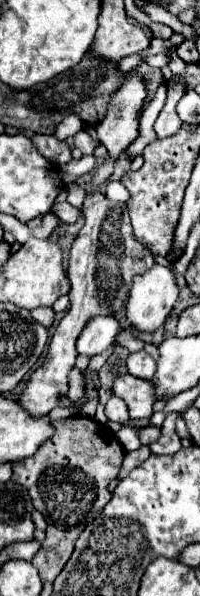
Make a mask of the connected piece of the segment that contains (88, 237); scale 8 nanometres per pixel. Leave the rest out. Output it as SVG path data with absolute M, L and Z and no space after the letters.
M95 189L93 193L87 195L83 203L83 217L85 225L79 231L77 239L73 241L67 267L67 277L71 281L71 291L69 291L71 307L59 321L51 337L45 361L31 373L23 393L17 399L17 403L27 413L35 413L35 417L47 415L53 407L71 405L71 401L67 399L67 375L71 367L75 367L75 357L77 357L75 341L83 331L83 327L87 325L87 319L93 319L95 315L103 317L117 315L127 301L133 277L143 275L155 265L153 255L133 237L131 219L125 205L115 205L101 191Z

